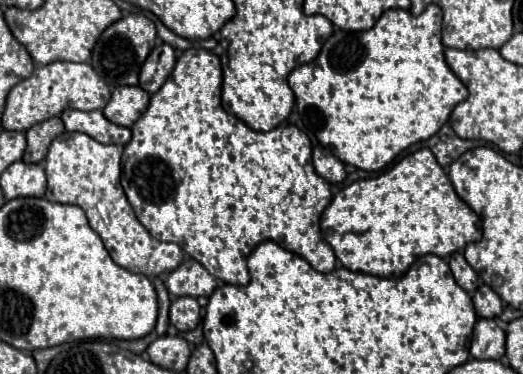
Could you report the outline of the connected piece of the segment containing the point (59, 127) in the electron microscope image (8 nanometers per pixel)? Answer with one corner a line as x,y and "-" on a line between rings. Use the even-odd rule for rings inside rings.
49,118
45,122
35,124
29,128
27,134
27,150
23,154
23,162
41,162
49,150
53,138
65,132
65,126
59,118

